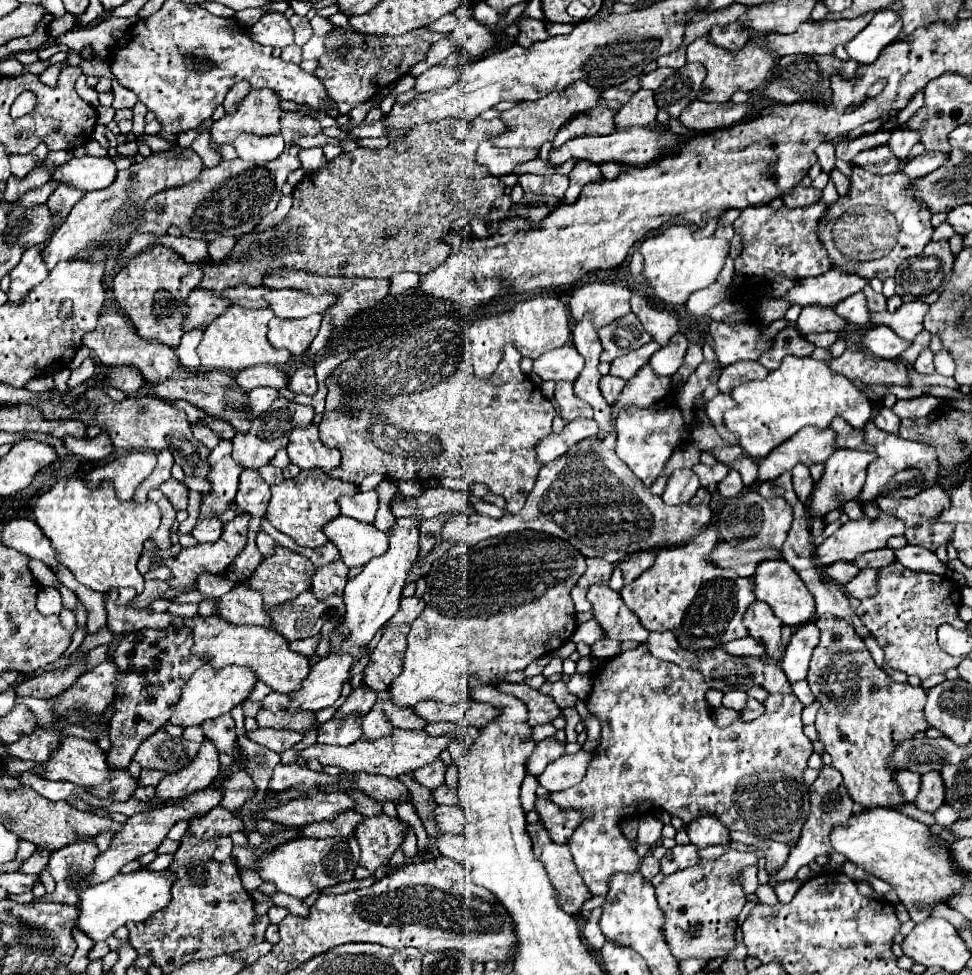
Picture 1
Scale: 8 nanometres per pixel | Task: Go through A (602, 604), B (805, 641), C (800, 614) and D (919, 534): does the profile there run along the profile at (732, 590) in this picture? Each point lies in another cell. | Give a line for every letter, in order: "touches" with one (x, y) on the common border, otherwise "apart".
A: touches (633, 612)
B: apart
C: touches (754, 588)
D: apart

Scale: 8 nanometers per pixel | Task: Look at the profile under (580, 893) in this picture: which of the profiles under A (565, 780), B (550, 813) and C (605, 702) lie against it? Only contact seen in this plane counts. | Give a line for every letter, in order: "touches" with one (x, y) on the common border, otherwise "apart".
A: apart
B: touches (548, 834)
C: touches (577, 870)

